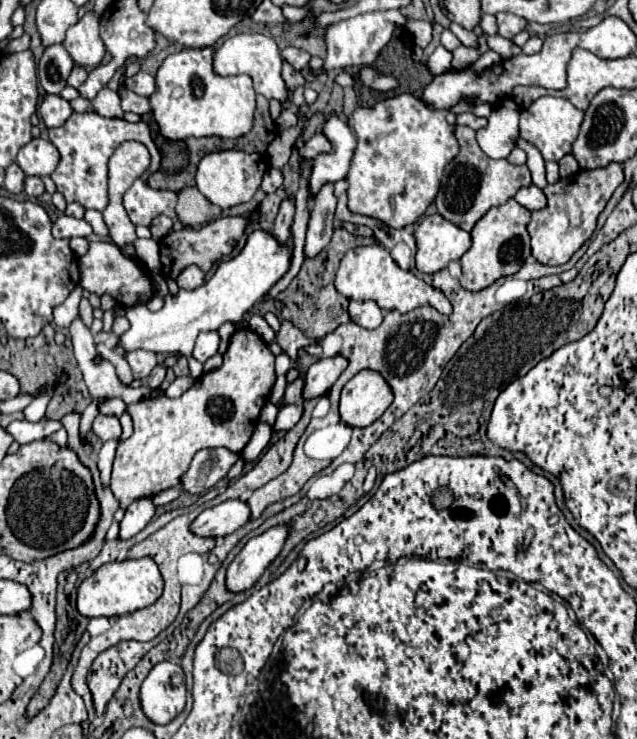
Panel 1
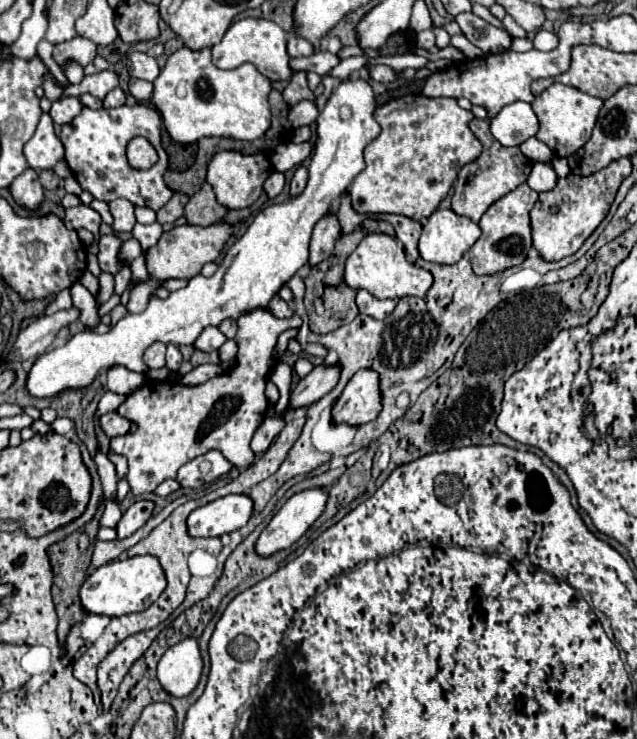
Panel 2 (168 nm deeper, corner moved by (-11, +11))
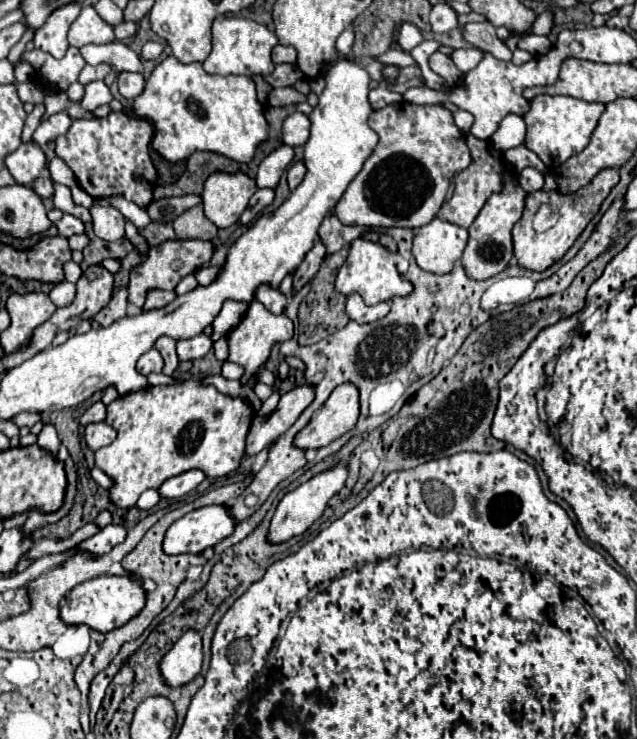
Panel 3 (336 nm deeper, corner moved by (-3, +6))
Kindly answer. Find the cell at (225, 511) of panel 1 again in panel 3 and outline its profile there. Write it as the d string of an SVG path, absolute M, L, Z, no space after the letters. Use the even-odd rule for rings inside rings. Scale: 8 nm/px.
M202 506L178 518L166 532L164 552L184 554L202 552L234 532L236 520L226 506Z

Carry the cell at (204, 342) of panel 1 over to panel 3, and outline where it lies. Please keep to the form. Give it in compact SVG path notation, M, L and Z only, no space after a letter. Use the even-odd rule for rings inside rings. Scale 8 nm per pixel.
M198 334L188 340L178 340L176 342L176 352L180 360L196 360L204 358L212 350L212 338L206 334Z

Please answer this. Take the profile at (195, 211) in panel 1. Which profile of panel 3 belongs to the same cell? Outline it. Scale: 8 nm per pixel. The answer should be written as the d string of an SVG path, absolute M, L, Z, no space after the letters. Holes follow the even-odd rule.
M202 204L188 208L184 214L180 214L172 222L178 238L200 238L200 240L212 240L218 232L216 224L212 224L202 210Z

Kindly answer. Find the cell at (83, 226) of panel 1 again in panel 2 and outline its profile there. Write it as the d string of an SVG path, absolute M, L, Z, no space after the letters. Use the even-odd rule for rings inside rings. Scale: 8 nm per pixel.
M78 205L78 207L72 207L72 209L66 209L66 217L64 217L64 223L70 227L70 229L88 229L92 231L94 235L98 235L98 227L100 227L100 215L90 209L88 205Z

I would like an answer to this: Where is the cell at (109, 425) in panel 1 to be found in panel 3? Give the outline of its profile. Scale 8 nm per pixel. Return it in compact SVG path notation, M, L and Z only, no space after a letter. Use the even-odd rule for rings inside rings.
M98 422L98 424L88 424L86 426L86 444L92 450L108 446L114 438L116 438L116 430L112 426L108 426L106 422Z

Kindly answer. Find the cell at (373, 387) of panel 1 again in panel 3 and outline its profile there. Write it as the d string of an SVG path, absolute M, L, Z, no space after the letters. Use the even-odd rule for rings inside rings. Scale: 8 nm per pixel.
M350 382L340 384L324 402L316 418L296 436L298 448L320 448L352 430L360 418L360 392Z

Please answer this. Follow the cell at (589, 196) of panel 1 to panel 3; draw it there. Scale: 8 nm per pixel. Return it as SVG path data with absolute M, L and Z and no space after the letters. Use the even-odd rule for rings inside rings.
M606 168L602 172L598 172L590 184L586 184L584 188L580 188L578 192L574 192L572 196L570 194L562 194L562 192L546 192L546 190L538 190L538 192L532 192L528 194L526 198L526 208L524 208L524 214L520 218L520 222L514 226L512 230L512 236L514 236L514 256L518 260L520 266L524 268L530 268L530 270L546 270L550 268L552 264L556 264L566 252L568 248L576 242L576 238L584 232L584 228L588 226L588 222L598 214L600 210L600 204L606 200L606 196L610 194L610 190L618 184L620 180L620 174L616 168ZM542 202L548 202L548 204L556 204L560 208L560 220L554 228L538 234L534 232L530 220L534 216L534 212L538 210L538 206Z

